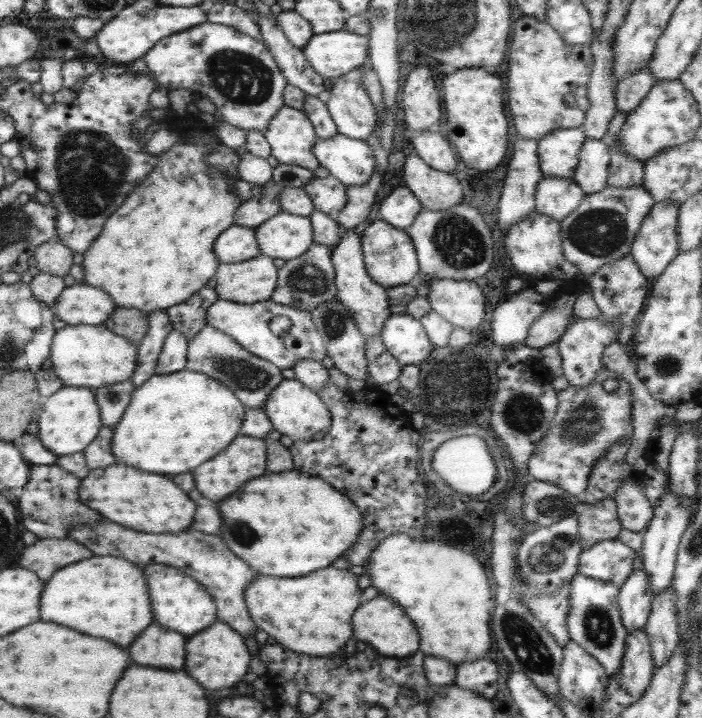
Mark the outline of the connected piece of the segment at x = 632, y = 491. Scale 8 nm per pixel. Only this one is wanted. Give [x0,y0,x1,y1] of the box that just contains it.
[612,479,654,532]

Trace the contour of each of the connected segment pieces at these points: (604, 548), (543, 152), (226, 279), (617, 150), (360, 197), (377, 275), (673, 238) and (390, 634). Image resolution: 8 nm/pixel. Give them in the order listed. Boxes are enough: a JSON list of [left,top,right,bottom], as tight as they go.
[[578,540,638,588],[538,127,586,180],[213,255,278,304],[607,134,644,187],[334,168,382,229],[361,220,421,289],[630,202,680,281],[352,596,418,657]]

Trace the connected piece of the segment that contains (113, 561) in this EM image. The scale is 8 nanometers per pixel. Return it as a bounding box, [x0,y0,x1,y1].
[40,555,154,646]

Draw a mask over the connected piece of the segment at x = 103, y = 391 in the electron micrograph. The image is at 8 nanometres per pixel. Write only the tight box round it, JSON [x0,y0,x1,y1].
[92,380,134,427]

